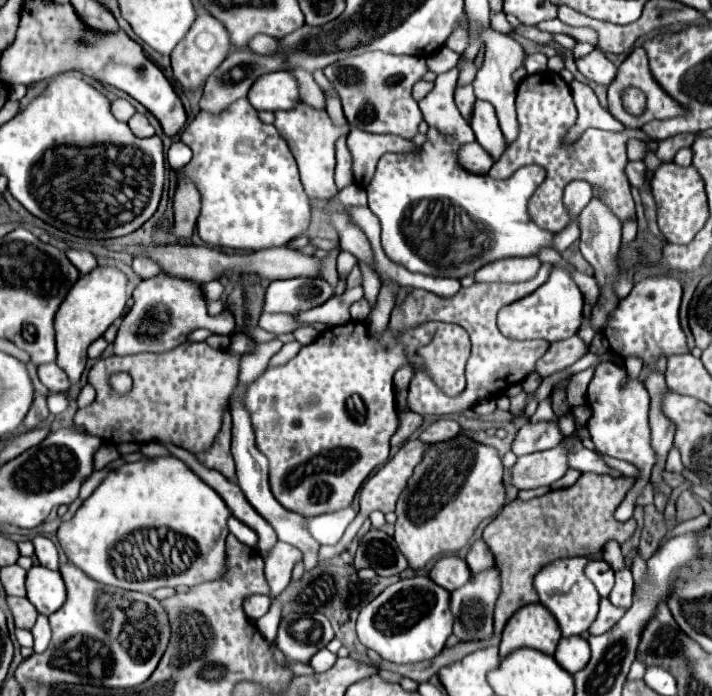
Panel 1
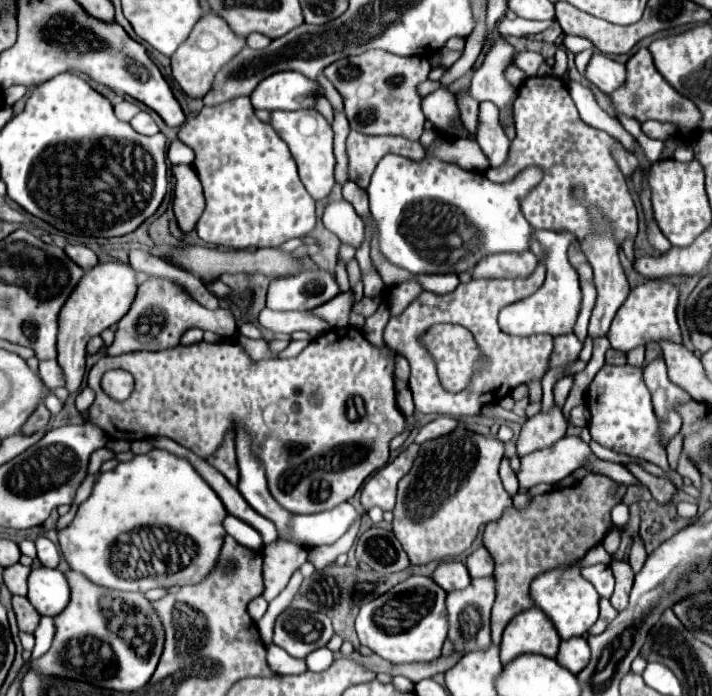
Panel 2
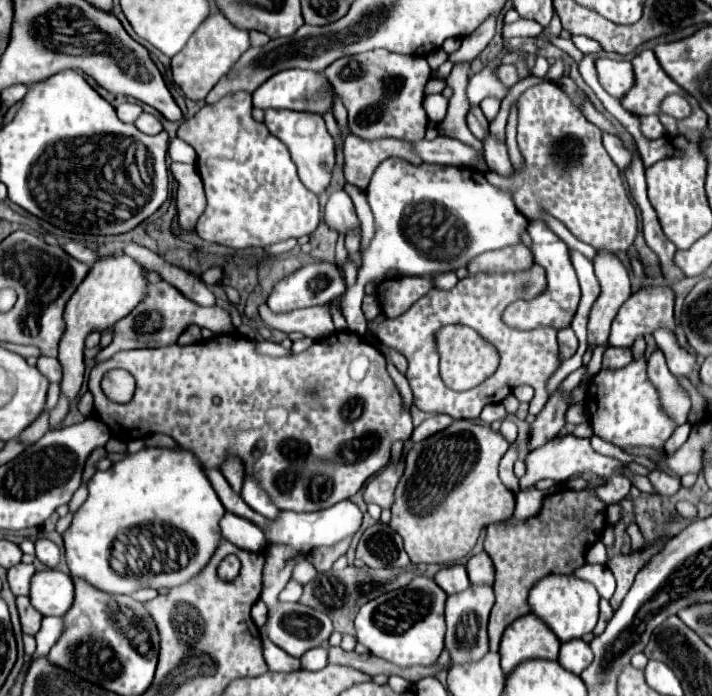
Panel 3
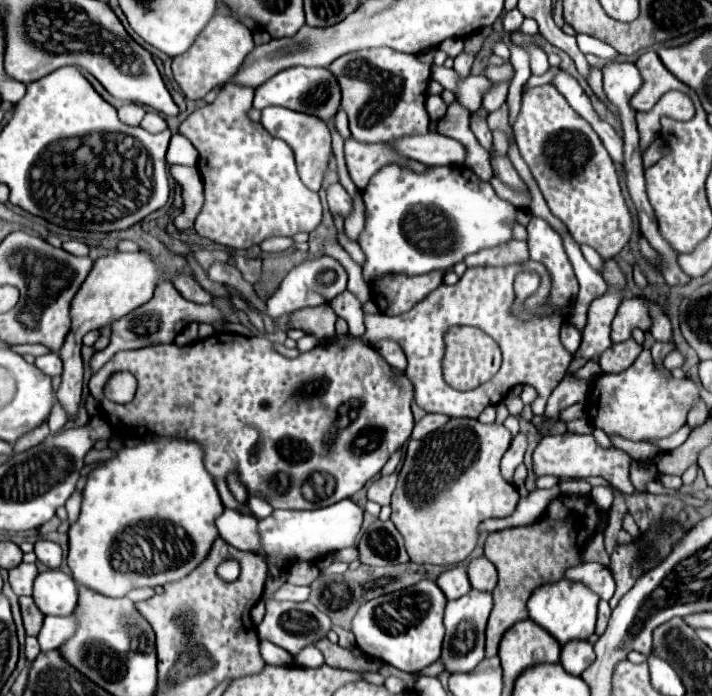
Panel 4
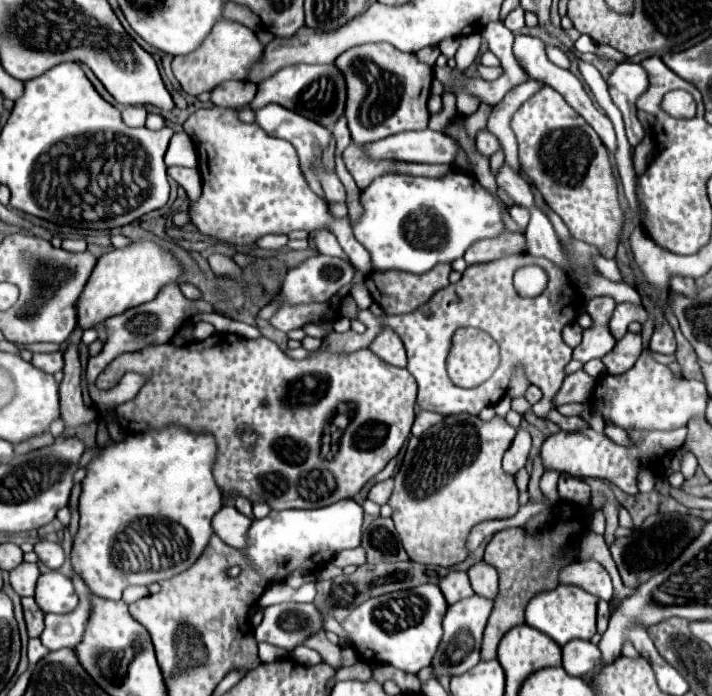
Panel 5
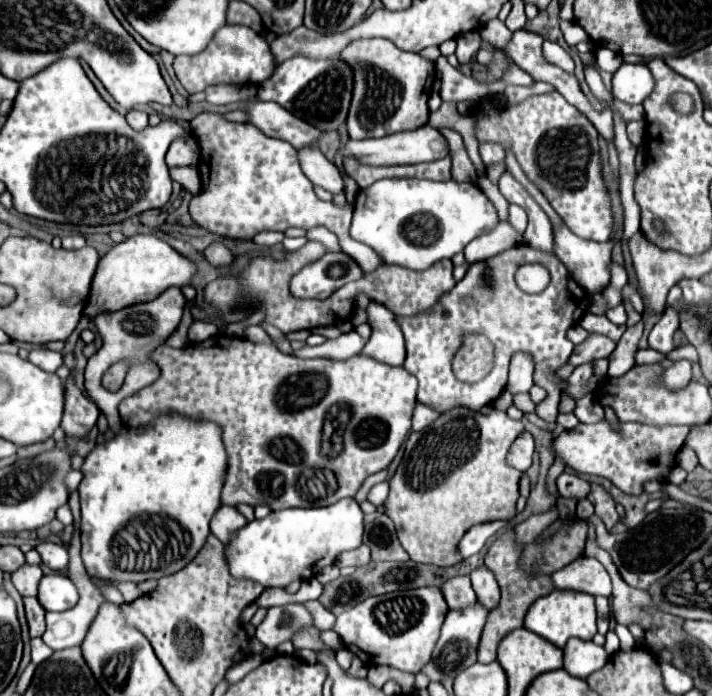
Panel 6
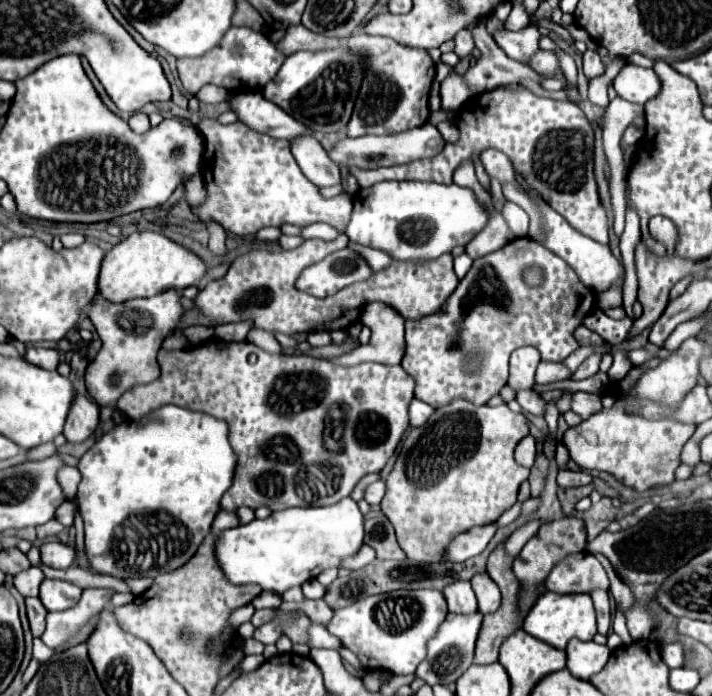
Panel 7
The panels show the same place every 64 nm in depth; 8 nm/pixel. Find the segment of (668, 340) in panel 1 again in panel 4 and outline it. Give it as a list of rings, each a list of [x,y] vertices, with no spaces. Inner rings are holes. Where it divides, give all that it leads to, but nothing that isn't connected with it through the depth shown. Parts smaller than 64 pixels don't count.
[[[634,296],[634,298],[626,298],[620,308],[618,314],[612,322],[612,342],[626,342],[632,338],[632,330],[640,328],[644,332],[648,332],[652,326],[652,318],[650,318],[650,308],[648,308],[648,300],[642,296]]]

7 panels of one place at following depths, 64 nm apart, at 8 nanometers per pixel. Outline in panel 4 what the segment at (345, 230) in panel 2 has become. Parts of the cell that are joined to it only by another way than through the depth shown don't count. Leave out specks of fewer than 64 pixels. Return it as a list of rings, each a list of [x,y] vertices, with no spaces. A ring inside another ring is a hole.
[[[332,184],[332,188],[328,188],[328,208],[332,216],[342,216],[342,218],[350,216],[352,198],[340,184]]]

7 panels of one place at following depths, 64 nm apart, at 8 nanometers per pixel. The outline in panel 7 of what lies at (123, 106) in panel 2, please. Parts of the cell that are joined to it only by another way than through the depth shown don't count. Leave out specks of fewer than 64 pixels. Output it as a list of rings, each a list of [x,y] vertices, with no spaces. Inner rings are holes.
[[[134,112],[130,118],[128,118],[128,124],[134,132],[138,134],[144,134],[150,130],[150,122],[148,122],[148,116],[144,112]]]

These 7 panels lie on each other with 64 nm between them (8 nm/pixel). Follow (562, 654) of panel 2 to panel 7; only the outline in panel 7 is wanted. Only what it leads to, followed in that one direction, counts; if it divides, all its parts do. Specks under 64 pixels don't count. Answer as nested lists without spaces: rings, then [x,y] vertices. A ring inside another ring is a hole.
[[[570,640],[566,646],[566,668],[580,680],[590,680],[592,674],[600,672],[610,658],[610,650],[596,642]]]

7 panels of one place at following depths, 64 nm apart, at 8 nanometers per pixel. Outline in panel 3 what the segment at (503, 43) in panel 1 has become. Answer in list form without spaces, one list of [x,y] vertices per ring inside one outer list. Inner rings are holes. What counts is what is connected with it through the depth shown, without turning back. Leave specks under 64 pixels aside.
[[[502,54],[498,58],[494,58],[492,62],[488,62],[486,68],[482,68],[478,74],[469,78],[468,102],[482,102],[488,96],[504,100],[504,96],[508,94],[508,86],[504,86],[496,76],[496,70],[500,66],[500,58],[502,58]]]

